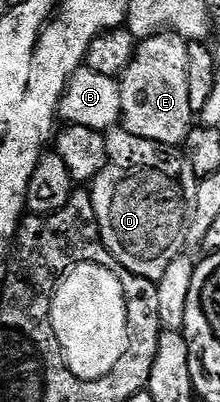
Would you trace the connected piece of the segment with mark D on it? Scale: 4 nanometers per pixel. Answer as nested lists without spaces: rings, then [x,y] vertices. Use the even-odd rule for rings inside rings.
[[[121,125],[111,127],[105,136],[106,164],[89,188],[102,244],[108,253],[112,253],[115,263],[124,265],[124,269],[140,277],[156,281],[164,277],[168,265],[172,265],[187,246],[186,225],[190,222],[190,212],[194,210],[198,175],[178,147],[165,147],[162,143],[136,137],[136,133],[128,133]]]

